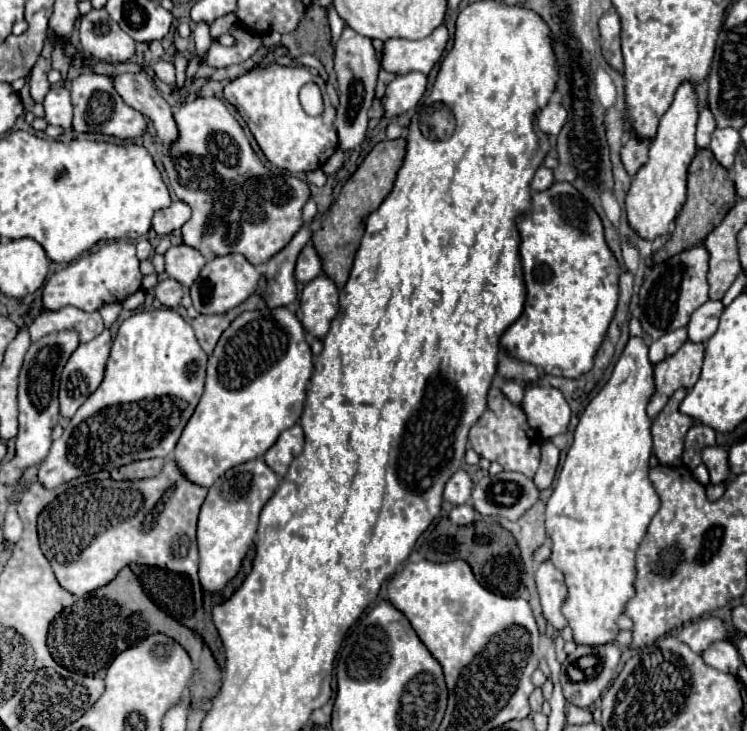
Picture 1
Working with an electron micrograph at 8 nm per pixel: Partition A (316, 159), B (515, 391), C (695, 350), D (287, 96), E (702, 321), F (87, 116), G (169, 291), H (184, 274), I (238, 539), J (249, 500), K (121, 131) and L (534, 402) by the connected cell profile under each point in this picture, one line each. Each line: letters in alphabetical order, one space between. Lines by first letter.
A D
B
C
E
F K
G
H
I J
L

